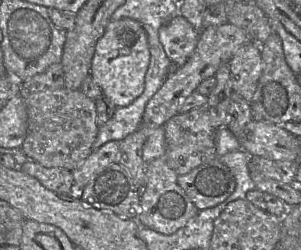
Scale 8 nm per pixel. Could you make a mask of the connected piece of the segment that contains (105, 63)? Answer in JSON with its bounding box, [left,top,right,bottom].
[90,18,149,107]

